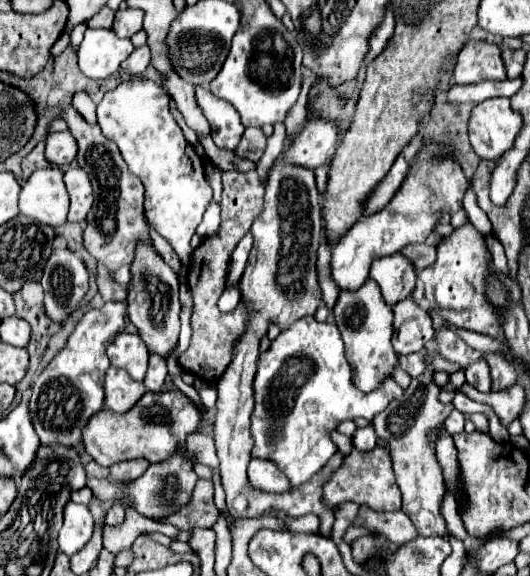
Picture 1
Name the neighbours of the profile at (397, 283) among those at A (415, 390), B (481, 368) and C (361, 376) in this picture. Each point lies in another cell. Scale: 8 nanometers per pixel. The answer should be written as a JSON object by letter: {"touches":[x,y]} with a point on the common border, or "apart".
{"A":"apart","B":"apart","C":{"touches":[380,291]}}

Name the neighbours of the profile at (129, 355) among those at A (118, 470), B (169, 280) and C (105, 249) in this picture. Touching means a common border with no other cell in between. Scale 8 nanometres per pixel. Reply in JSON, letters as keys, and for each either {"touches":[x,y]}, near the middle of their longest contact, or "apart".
{"A":"apart","B":{"touches":[144,342]},"C":"apart"}

